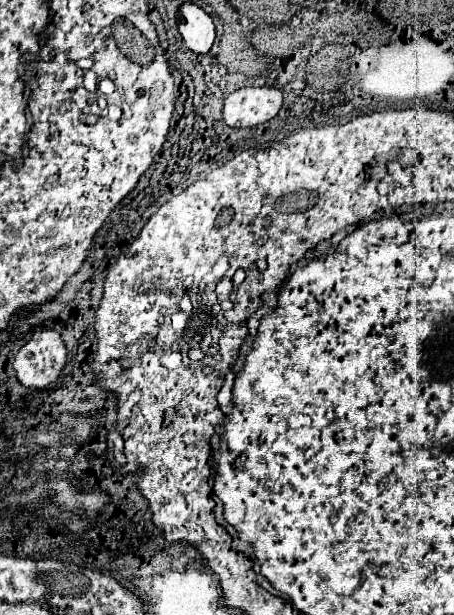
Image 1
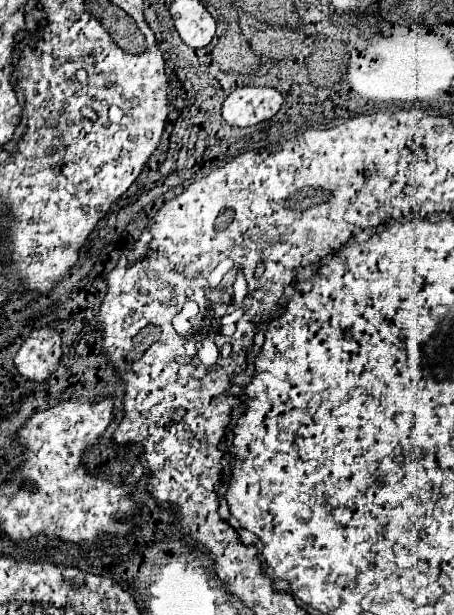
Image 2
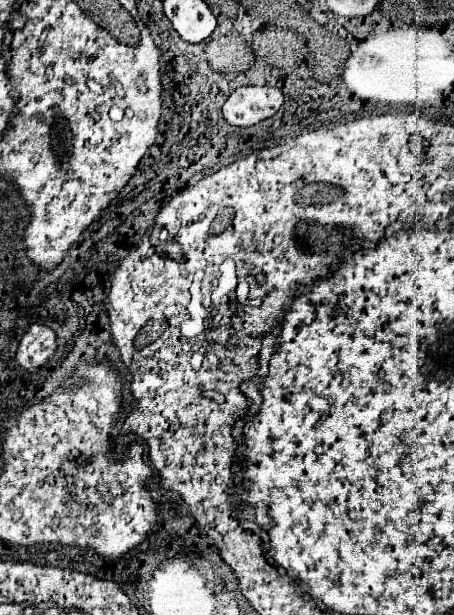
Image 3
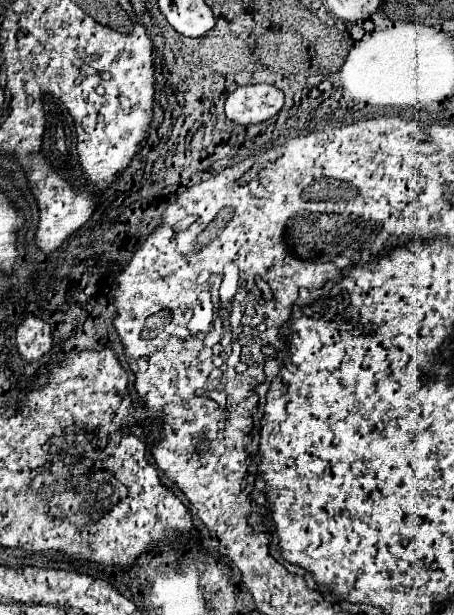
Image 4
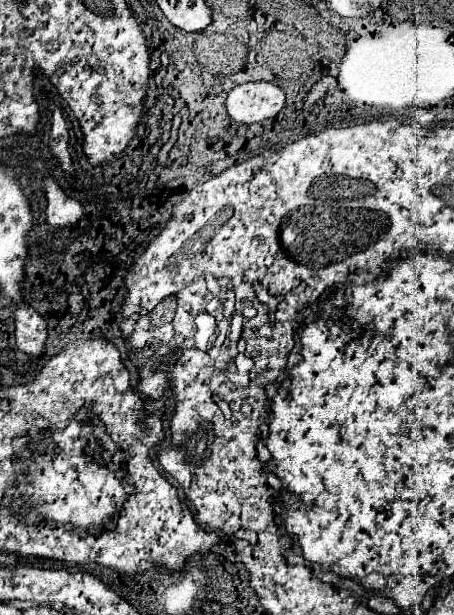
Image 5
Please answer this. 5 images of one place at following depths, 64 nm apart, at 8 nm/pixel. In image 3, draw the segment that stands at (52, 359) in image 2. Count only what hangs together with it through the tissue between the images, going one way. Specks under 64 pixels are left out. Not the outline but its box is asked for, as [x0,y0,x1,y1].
[16,324,58,372]

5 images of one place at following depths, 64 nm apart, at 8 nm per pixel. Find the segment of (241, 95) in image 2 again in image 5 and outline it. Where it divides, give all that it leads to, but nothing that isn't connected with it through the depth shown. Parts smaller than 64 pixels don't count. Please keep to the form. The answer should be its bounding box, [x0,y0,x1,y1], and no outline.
[226,82,284,124]

